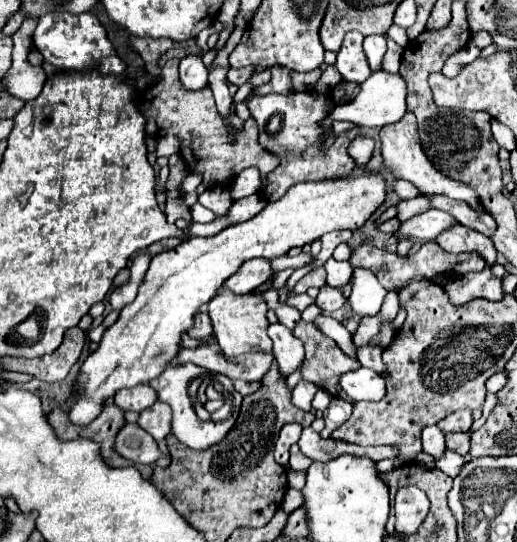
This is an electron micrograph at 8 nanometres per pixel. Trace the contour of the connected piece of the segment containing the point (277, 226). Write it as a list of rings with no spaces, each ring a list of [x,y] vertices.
[[[362,174],[360,178],[304,182],[294,184],[280,200],[268,202],[254,218],[232,224],[210,238],[190,238],[172,250],[152,258],[150,268],[138,288],[134,302],[120,310],[118,320],[106,328],[100,346],[88,354],[70,392],[68,420],[74,426],[88,426],[96,420],[104,402],[116,390],[146,384],[158,378],[182,350],[182,334],[194,326],[194,316],[214,298],[218,288],[246,260],[264,256],[278,258],[294,246],[310,244],[312,240],[334,230],[356,230],[384,202],[386,182],[380,174]]]

